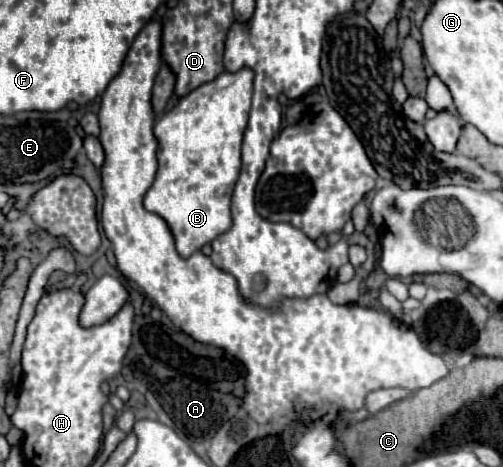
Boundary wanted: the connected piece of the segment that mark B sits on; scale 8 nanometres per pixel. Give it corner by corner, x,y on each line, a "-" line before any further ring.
242,69
236,73
224,71
222,75
218,75
218,79
204,83
202,87
182,97
154,125
154,135
158,139
158,171
154,185
144,195
144,209
166,219
174,235
176,251
184,259
230,229
230,195
240,171
240,147
250,115
252,79
254,73
250,69

